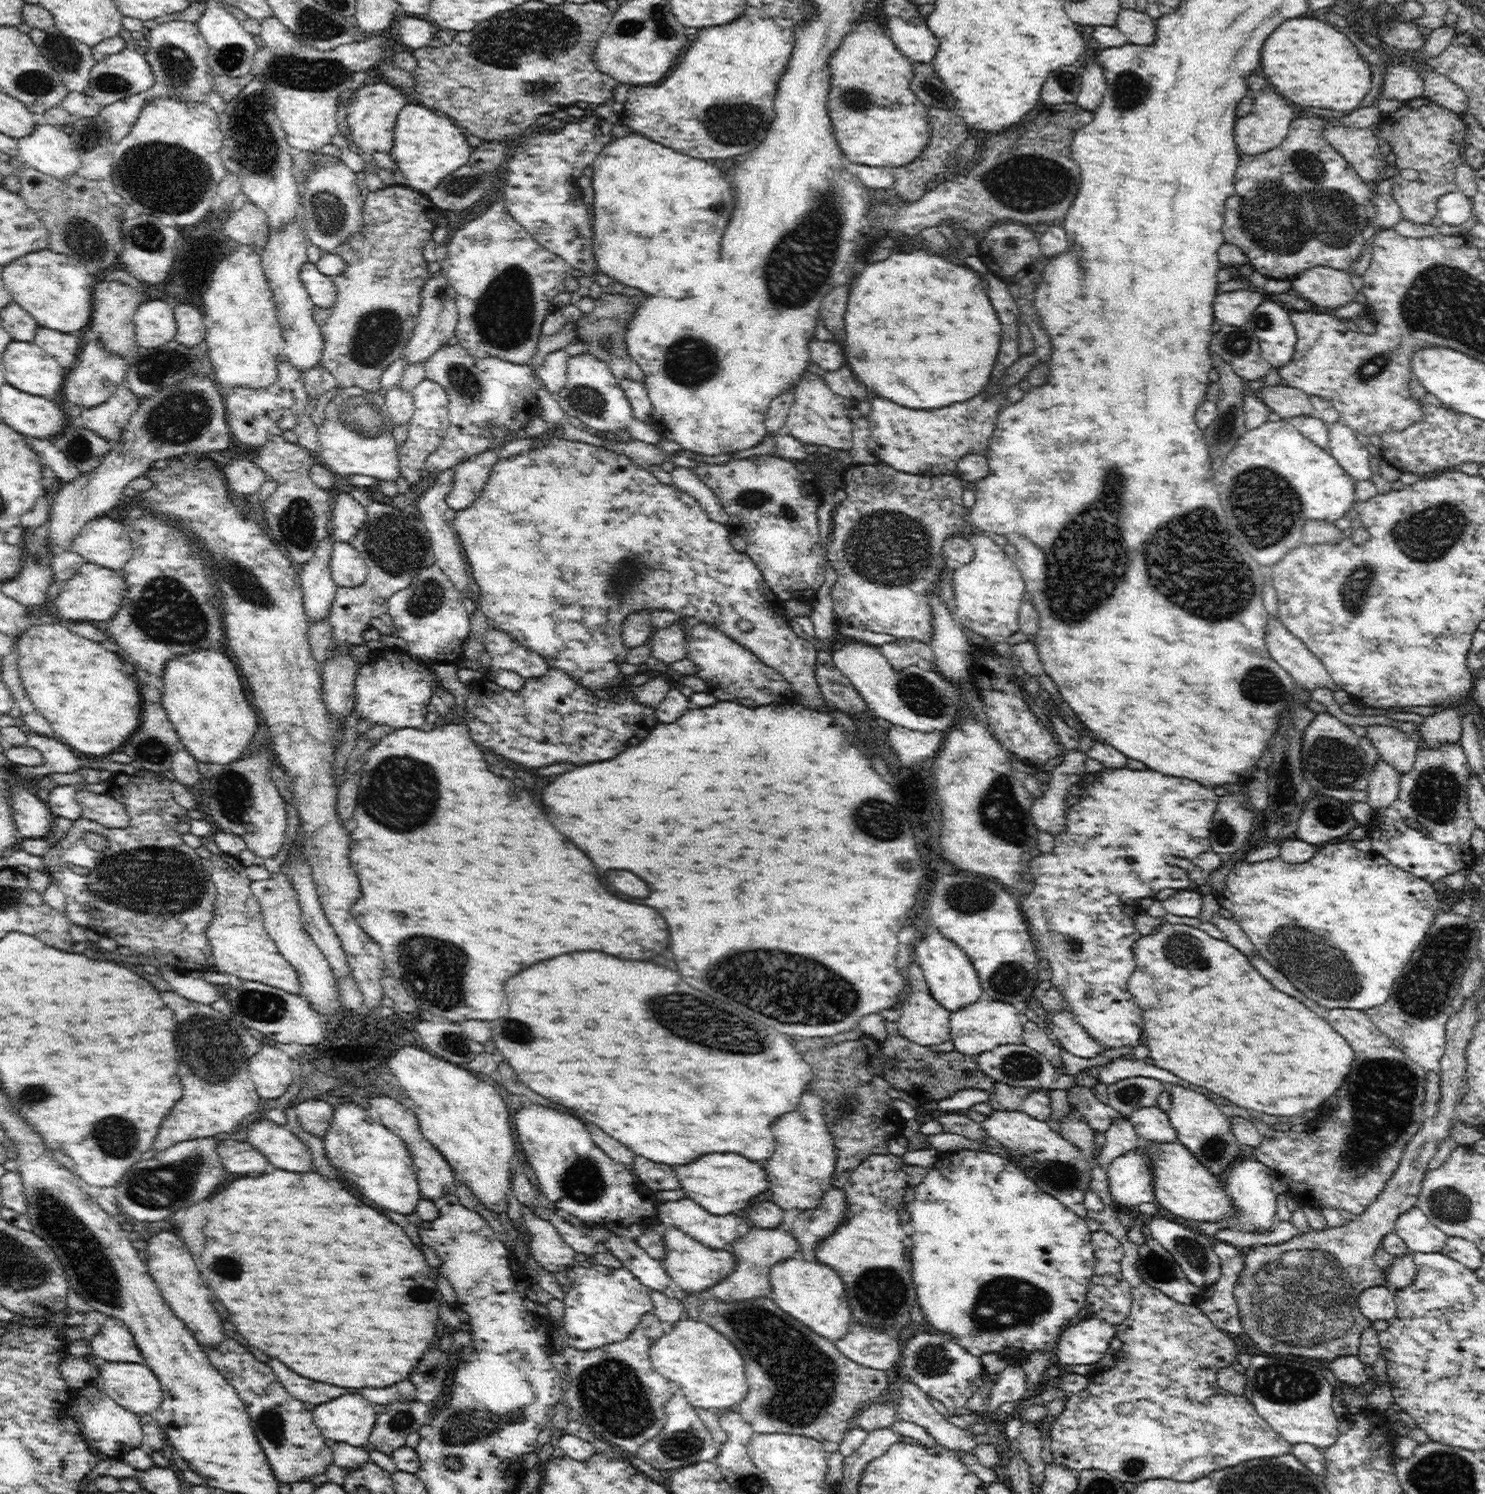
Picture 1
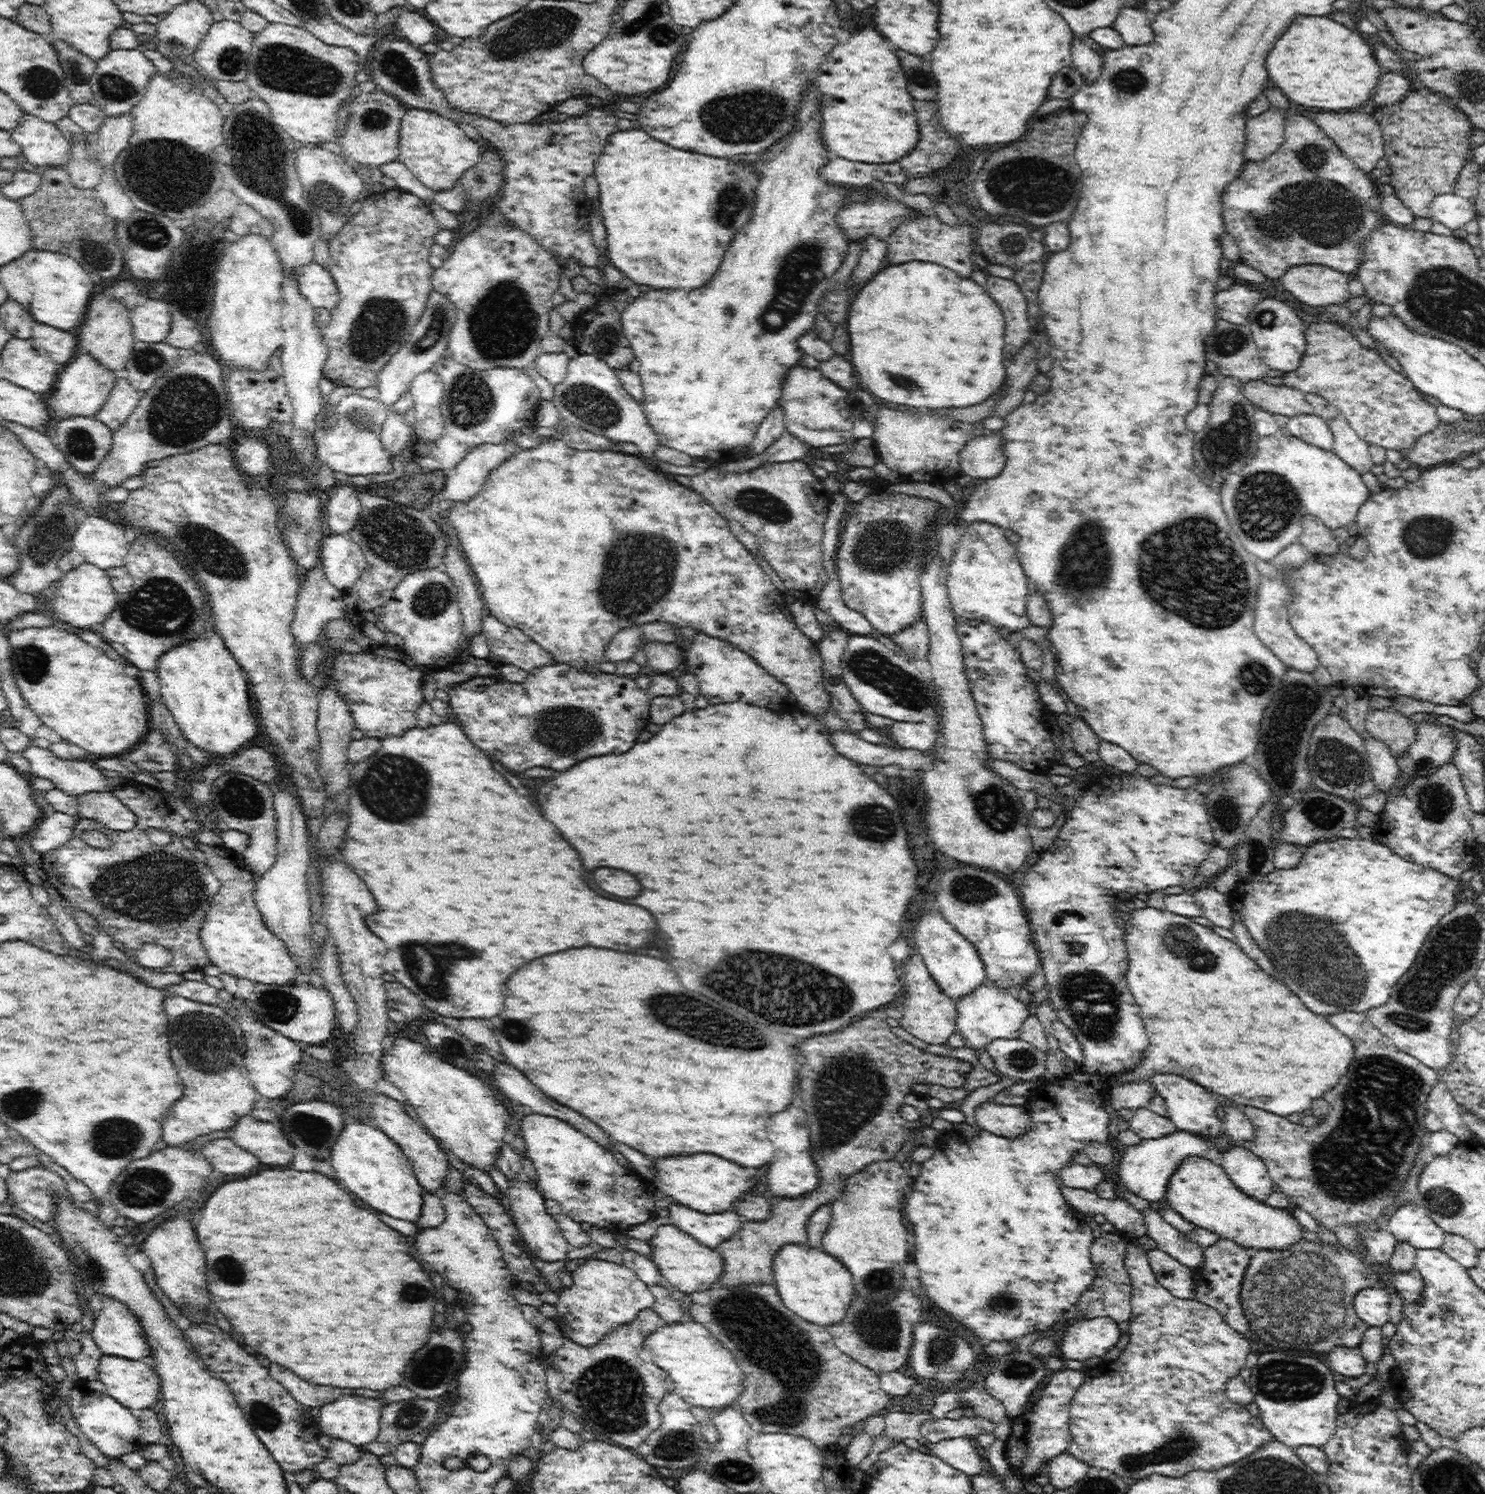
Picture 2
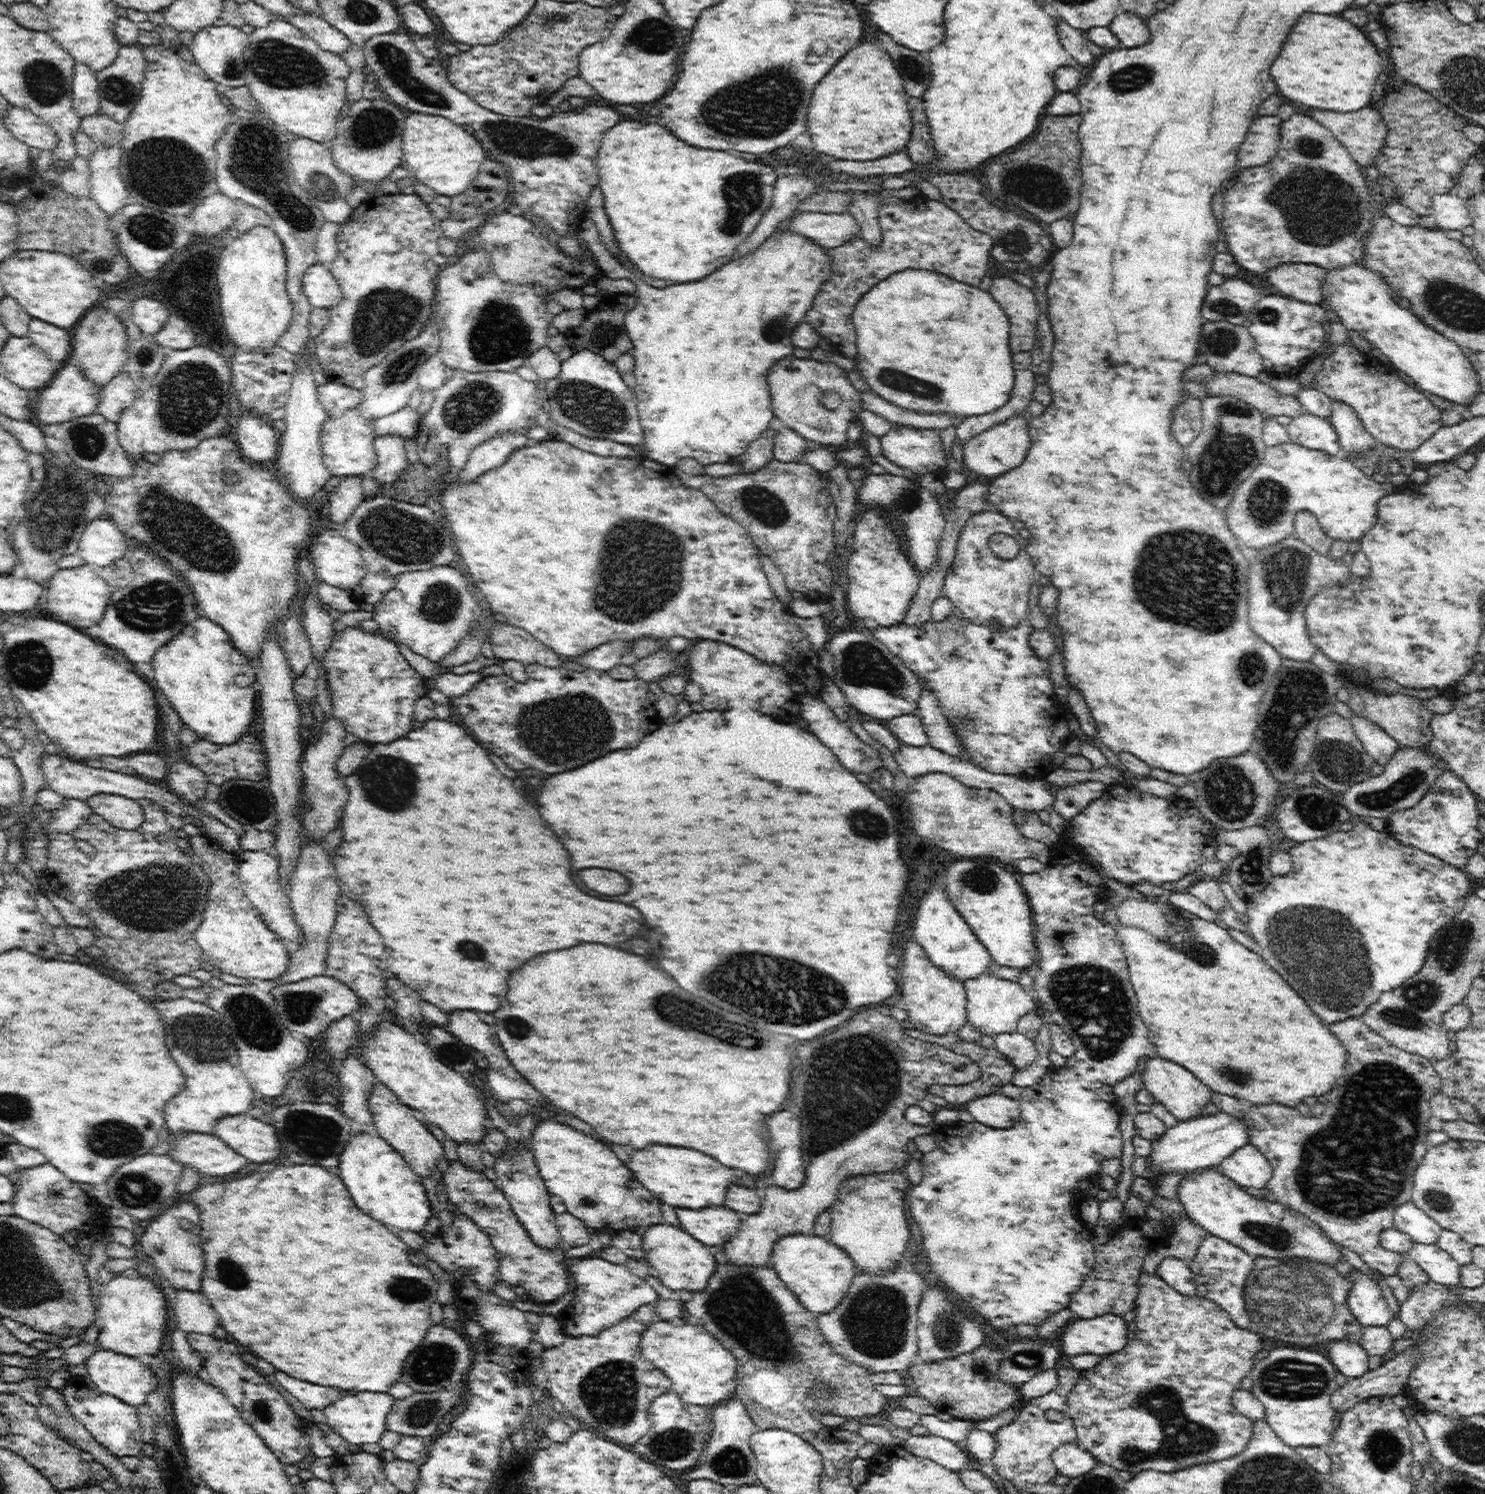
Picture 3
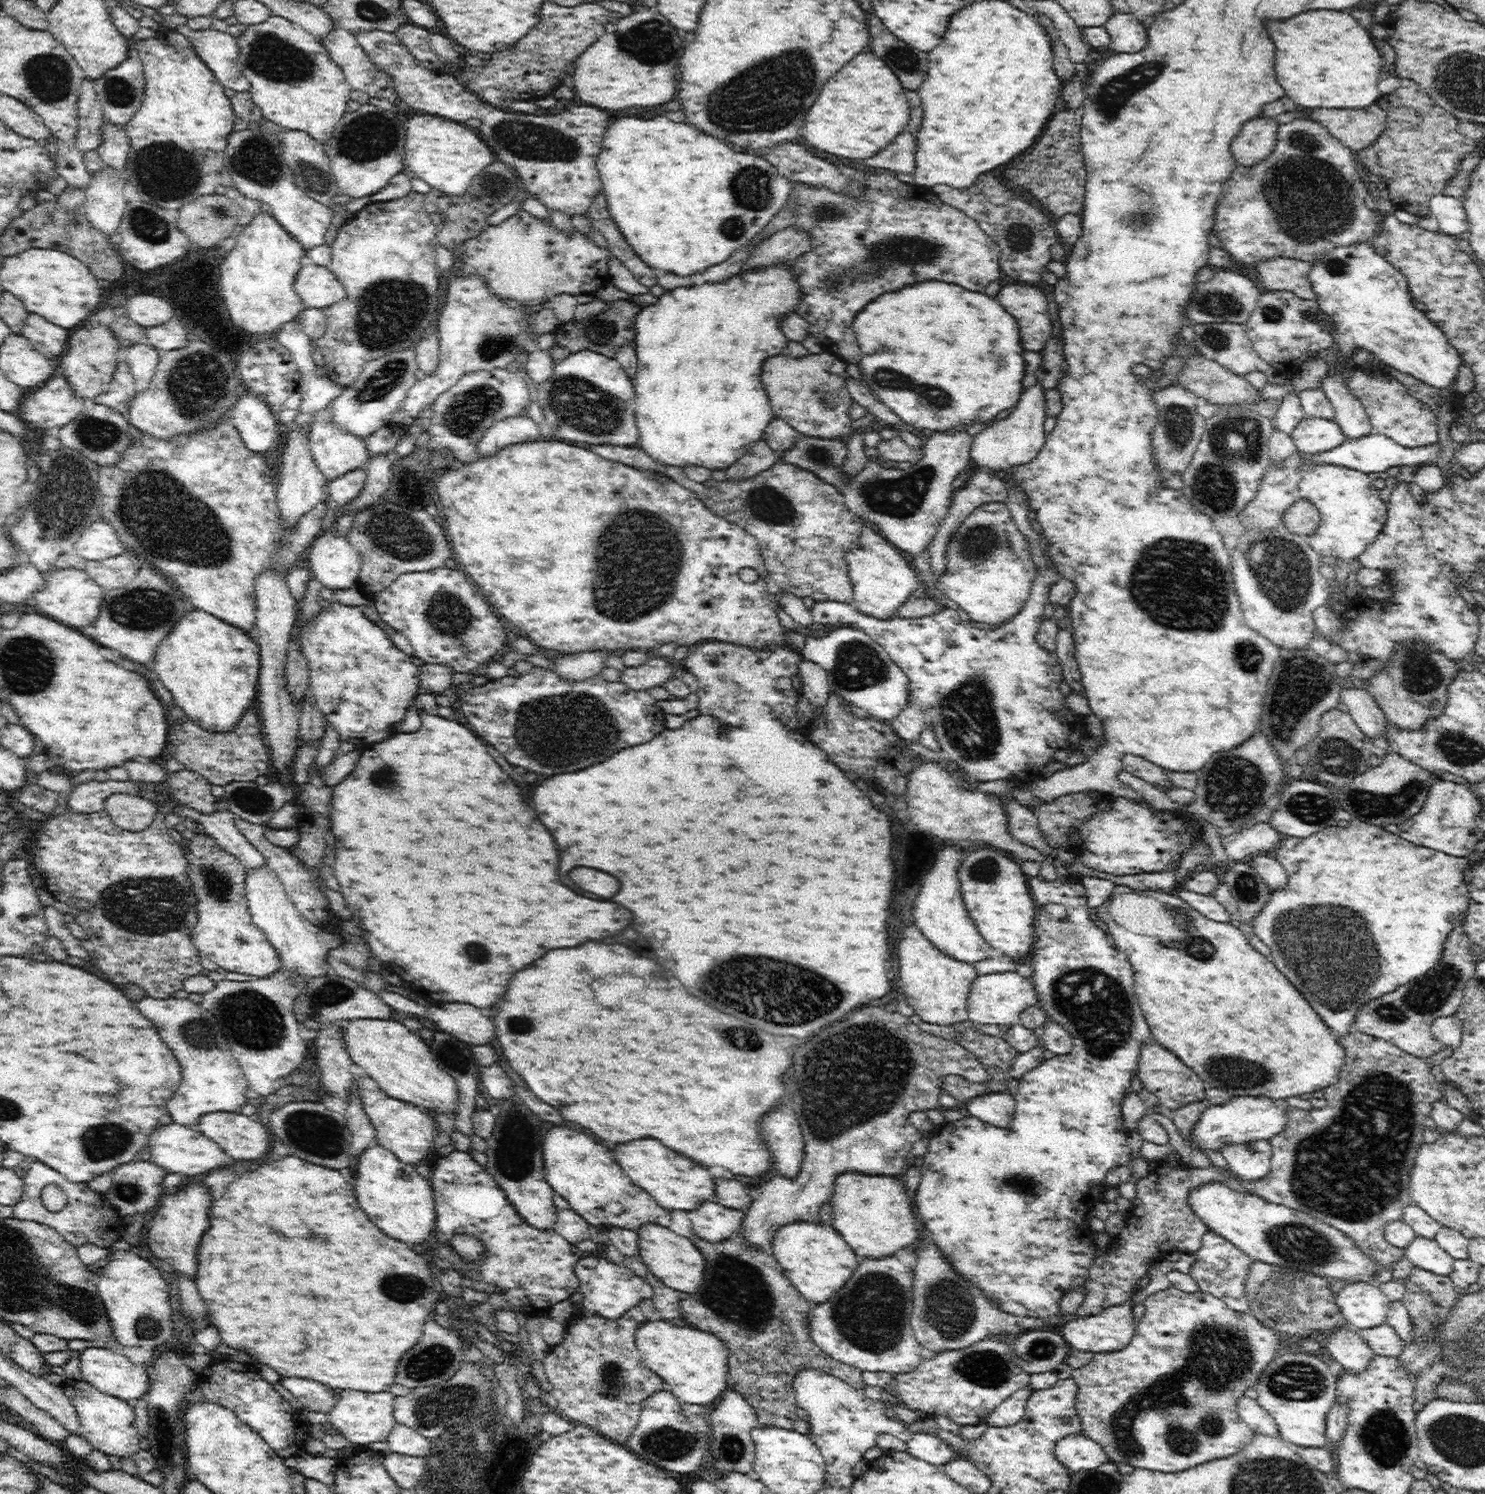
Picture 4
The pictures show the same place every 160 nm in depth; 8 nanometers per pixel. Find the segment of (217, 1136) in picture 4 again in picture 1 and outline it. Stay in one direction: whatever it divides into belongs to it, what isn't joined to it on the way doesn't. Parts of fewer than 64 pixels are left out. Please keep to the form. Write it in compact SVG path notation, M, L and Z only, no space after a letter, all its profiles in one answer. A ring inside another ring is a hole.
M260 1119L249 1125L246 1140L254 1149L262 1152L270 1164L282 1170L306 1172L312 1166L308 1146L284 1125Z

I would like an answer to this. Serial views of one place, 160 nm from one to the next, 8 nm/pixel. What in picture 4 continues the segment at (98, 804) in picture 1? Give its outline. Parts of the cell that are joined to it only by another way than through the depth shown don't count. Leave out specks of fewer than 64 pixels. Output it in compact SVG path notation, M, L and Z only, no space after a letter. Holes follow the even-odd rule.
M120 792L106 798L104 810L116 828L141 831L154 820L160 808L144 796Z

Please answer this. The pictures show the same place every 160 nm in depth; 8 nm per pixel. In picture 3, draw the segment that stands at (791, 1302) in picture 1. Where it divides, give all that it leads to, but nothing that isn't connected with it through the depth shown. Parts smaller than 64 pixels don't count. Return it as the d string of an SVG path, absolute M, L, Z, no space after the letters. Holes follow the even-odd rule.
M811 1233L791 1234L779 1238L774 1243L770 1264L786 1284L786 1287L792 1290L793 1294L800 1299L802 1305L810 1310L810 1312L818 1315L830 1312L834 1310L834 1307L838 1306L842 1297L850 1290L850 1286L852 1286L854 1277L857 1274L854 1268L854 1260L850 1258L850 1255L846 1251L842 1250L842 1247L836 1246L827 1237L820 1237Z

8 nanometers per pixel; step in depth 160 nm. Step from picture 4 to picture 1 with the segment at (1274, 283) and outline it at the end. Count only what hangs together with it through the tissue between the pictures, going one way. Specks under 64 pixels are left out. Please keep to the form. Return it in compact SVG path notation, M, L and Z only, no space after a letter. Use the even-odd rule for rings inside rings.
M1326 266L1310 268L1292 279L1292 288L1320 307L1338 309L1355 299L1351 272Z

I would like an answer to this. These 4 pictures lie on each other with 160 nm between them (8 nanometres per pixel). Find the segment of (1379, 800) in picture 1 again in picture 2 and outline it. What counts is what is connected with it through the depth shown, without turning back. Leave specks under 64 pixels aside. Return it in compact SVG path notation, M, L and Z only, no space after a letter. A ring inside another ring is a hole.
M1370 736L1364 740L1376 791L1389 791L1398 780L1400 767L1392 751L1382 740Z

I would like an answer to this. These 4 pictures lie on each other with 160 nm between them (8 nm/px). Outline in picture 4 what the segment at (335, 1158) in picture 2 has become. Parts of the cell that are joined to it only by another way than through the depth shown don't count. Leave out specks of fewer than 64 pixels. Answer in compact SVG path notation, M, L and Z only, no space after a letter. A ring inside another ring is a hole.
M375 1142L363 1152L348 1175L350 1180L356 1180L360 1206L384 1234L418 1246L426 1244L428 1236L433 1236L437 1218L433 1188L431 1182L419 1175L414 1165L400 1163L392 1151Z

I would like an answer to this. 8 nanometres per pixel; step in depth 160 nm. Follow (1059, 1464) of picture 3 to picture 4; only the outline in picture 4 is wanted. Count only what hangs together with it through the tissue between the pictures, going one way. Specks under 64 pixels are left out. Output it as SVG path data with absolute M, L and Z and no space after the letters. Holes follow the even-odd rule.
M1082 1432L1060 1439L1055 1446L1055 1455L1068 1470L1075 1472L1096 1468L1108 1460L1104 1447Z

